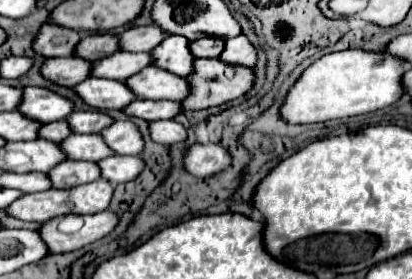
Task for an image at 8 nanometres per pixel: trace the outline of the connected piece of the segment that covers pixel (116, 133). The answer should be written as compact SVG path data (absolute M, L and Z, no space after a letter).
M116 121L102 131L102 137L118 155L140 155L144 151L144 137L132 121Z

